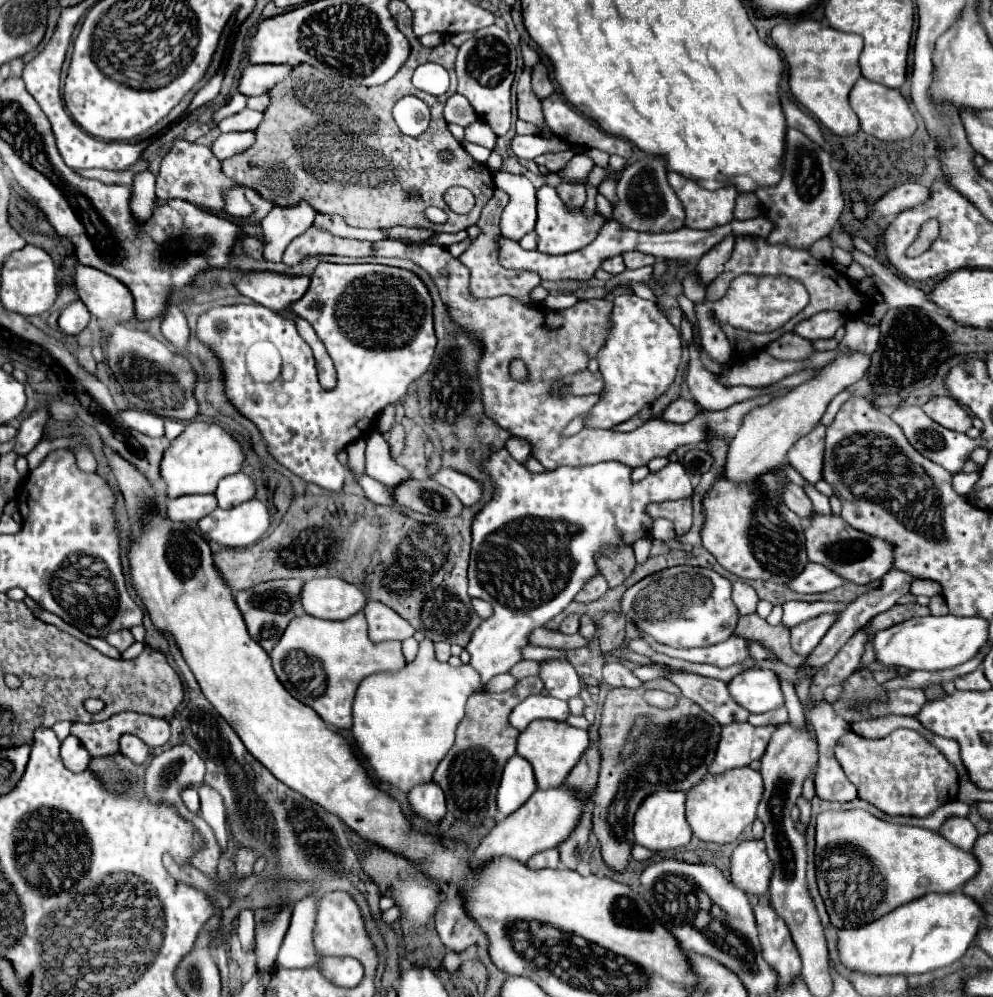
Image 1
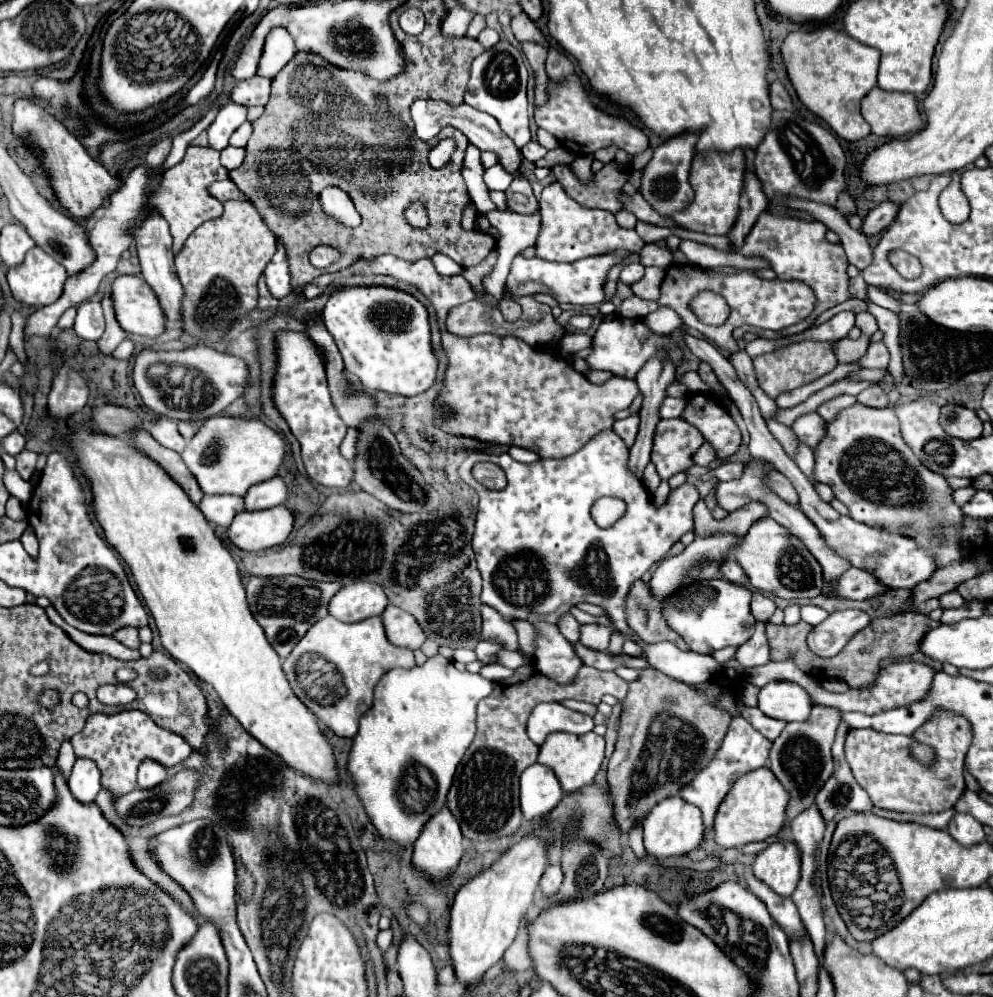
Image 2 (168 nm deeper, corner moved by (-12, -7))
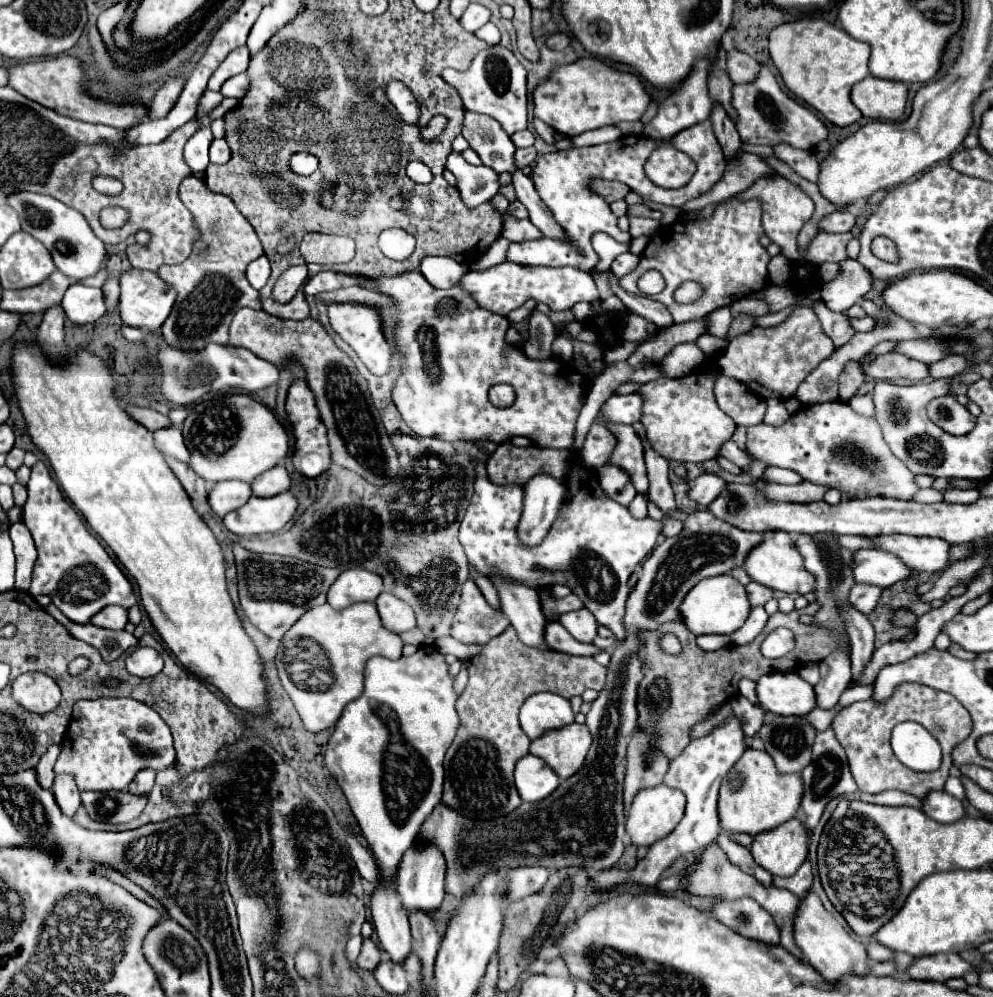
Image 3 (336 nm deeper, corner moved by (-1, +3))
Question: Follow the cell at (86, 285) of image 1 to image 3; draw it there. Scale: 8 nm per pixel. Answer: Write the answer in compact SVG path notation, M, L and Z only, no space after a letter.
M133 268L121 276L121 298L119 298L119 310L121 320L127 326L135 326L147 332L157 332L161 324L167 320L173 304L175 304L177 292L173 286L163 282L155 272Z

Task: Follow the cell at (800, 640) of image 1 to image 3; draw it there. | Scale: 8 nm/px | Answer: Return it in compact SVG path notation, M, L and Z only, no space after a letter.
M855 584L851 590L851 604L863 614L871 614L873 608L877 606L881 592L883 588L875 584Z

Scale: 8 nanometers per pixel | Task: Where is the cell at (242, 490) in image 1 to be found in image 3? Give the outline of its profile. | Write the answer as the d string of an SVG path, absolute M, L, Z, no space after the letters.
M275 466L275 470L267 470L267 474L261 474L251 482L255 496L275 496L281 492L287 492L291 486L289 472L283 466Z

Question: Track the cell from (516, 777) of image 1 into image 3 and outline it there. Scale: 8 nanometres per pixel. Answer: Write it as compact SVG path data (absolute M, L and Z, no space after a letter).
M533 754L521 758L515 766L515 786L525 802L539 802L547 798L559 782L559 776Z

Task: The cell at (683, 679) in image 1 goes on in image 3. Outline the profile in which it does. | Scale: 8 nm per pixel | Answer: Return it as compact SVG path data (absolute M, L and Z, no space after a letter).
M547 622L545 624L545 642L557 650L557 652L569 652L569 654L577 654L577 656L593 656L599 652L599 648L595 648L593 644L583 644L577 642L559 622Z

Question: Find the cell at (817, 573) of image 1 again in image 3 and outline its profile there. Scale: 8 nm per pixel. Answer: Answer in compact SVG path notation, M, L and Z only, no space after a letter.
M857 550L855 552L855 580L875 582L883 588L909 578L913 570L895 554L883 550Z

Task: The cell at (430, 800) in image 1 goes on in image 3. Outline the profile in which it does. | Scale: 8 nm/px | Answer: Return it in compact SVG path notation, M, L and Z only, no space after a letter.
M417 842L411 850L407 850L397 872L397 892L407 912L415 912L415 910L425 914L435 912L445 896L443 882L445 882L445 862L443 862L443 854L439 854L435 846Z

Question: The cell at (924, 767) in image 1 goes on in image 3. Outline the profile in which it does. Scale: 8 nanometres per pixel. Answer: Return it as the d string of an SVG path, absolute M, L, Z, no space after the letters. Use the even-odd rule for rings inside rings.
M905 682L905 684L899 684L895 688L893 696L881 704L875 702L873 698L869 698L863 702L853 702L851 706L843 708L835 716L831 728L835 730L837 740L841 742L841 746L847 752L851 774L861 792L873 794L873 792L883 792L883 790L905 790L917 798L923 798L927 792L943 788L943 784L949 776L949 768L953 764L951 752L953 752L955 744L963 742L971 732L971 716L949 694L923 686L923 684ZM905 720L913 720L913 722L925 726L927 732L931 732L933 738L937 738L937 742L941 744L941 750L943 750L943 760L941 760L939 770L913 772L911 768L903 768L901 762L895 758L891 744L889 744L891 730L899 722L905 722Z

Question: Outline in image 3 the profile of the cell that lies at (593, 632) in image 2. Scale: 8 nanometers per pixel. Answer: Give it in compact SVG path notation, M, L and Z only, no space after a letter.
M587 608L567 612L567 614L559 616L559 622L579 642L591 642L597 636L597 622Z

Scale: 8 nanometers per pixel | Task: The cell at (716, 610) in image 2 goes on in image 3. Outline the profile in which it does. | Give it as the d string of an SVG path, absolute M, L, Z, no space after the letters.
M729 574L719 578L705 578L683 600L681 616L693 634L733 634L749 616L749 600L745 588Z

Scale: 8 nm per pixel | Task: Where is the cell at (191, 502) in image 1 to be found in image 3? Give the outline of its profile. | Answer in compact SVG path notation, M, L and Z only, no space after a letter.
M217 482L209 490L209 504L217 516L225 516L237 510L251 498L251 486L247 482Z

